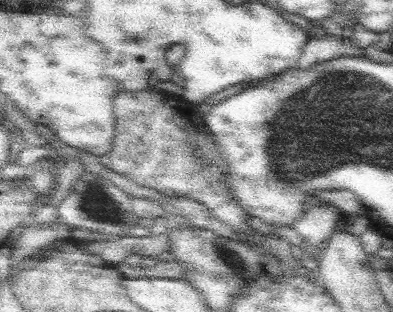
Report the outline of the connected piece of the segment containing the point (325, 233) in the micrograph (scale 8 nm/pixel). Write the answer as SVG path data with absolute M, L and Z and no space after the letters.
M330 203L311 206L306 209L301 219L294 224L295 230L301 234L307 244L320 246L330 240L333 233L349 218L341 209Z

